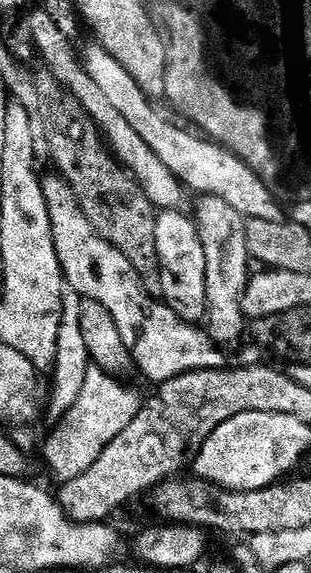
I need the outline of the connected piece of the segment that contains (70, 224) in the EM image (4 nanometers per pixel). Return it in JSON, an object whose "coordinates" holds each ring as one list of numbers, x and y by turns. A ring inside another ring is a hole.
{"coordinates":[[67,199,67,201,60,202,59,205,57,203,51,204,50,221,52,222,56,255,62,264,62,276,65,277,67,286,75,289,83,299,104,303,104,307,108,307,108,311,112,311,112,319,116,319,116,327,120,327,120,339,124,339,124,347,128,347,131,362,136,369,137,367,140,369,146,378,154,381,153,384,162,384,176,375,190,373,192,370,214,370,227,366,225,350,215,344,205,328,180,319,165,302,146,292,142,285,142,278,132,267,132,263,128,263,126,256,115,245,108,243,94,230,92,223,88,223,88,219,77,201],[178,325,190,329,190,333,192,333,190,335,192,337,192,363,178,361,178,345,176,345,176,365,174,365,174,327,178,327]]}

